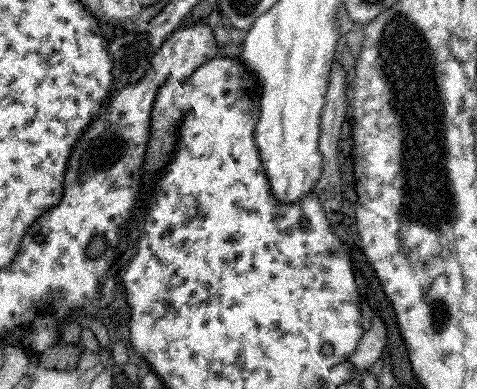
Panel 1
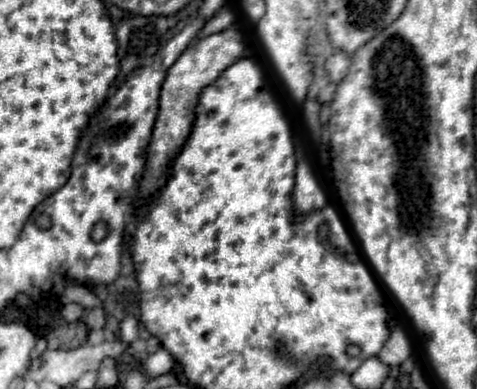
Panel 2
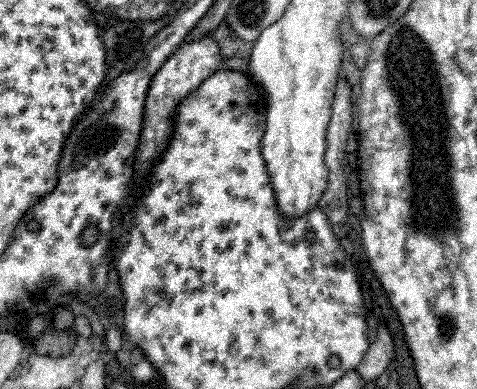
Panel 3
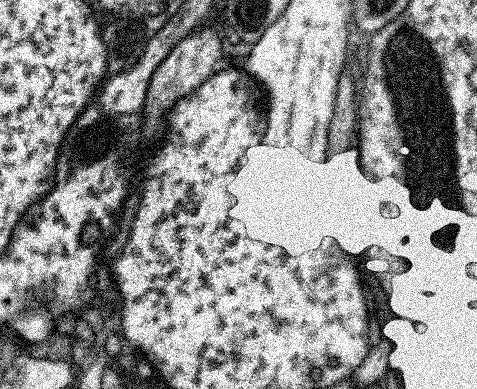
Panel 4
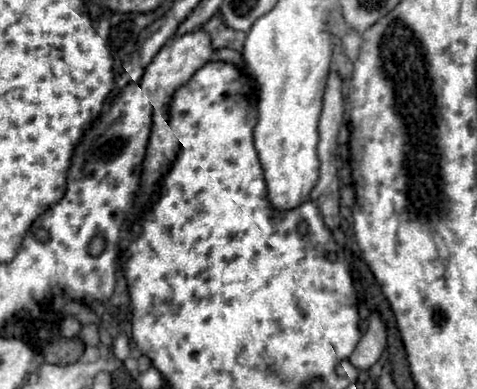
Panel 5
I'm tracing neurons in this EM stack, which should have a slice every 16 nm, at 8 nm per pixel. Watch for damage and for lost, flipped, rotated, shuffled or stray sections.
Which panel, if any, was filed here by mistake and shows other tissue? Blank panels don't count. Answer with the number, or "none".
none

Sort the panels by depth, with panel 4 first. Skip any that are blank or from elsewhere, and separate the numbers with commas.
4, 1, 3, 5, 2

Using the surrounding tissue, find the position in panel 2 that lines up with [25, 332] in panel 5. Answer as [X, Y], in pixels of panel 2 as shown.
[25, 319]

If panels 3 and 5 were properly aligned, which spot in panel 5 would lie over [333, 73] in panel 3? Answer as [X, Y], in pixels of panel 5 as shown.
[325, 64]

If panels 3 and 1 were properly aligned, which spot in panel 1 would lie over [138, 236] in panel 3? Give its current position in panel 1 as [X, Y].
[145, 248]

